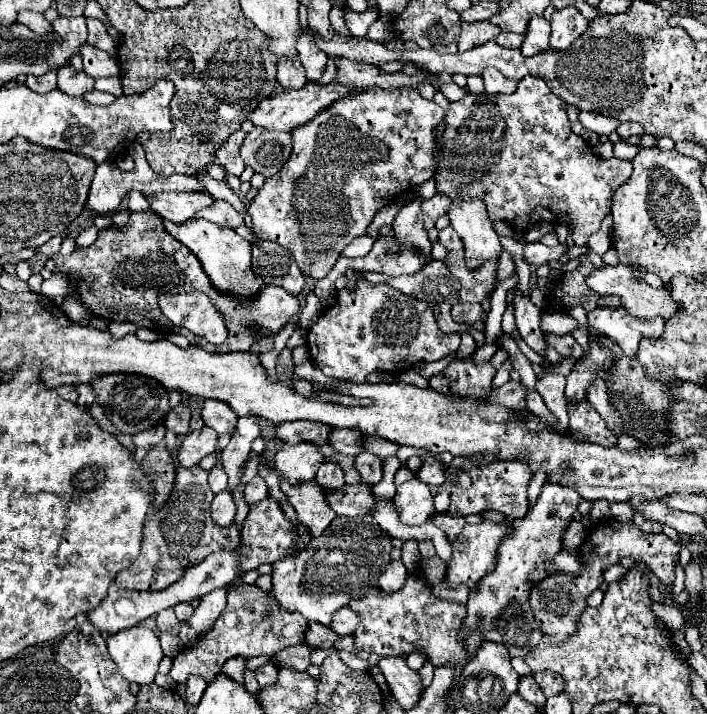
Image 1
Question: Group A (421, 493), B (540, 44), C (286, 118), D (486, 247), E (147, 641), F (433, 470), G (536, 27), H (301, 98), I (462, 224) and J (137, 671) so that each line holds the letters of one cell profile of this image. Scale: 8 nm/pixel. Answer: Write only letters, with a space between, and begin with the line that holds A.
A
B G
C H
D I
E J
F

